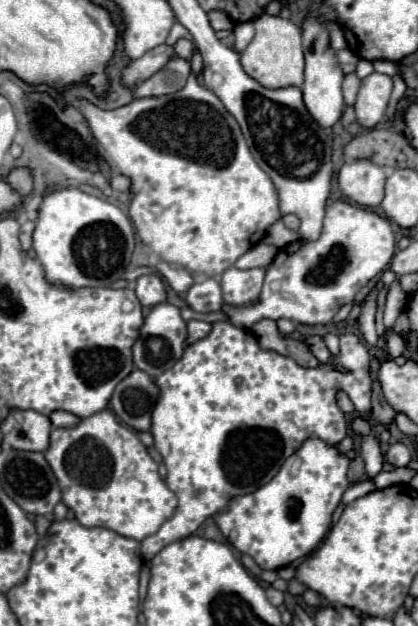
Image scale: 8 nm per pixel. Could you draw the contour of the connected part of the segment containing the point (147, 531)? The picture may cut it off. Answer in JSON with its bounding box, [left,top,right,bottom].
[44,410,178,540]

